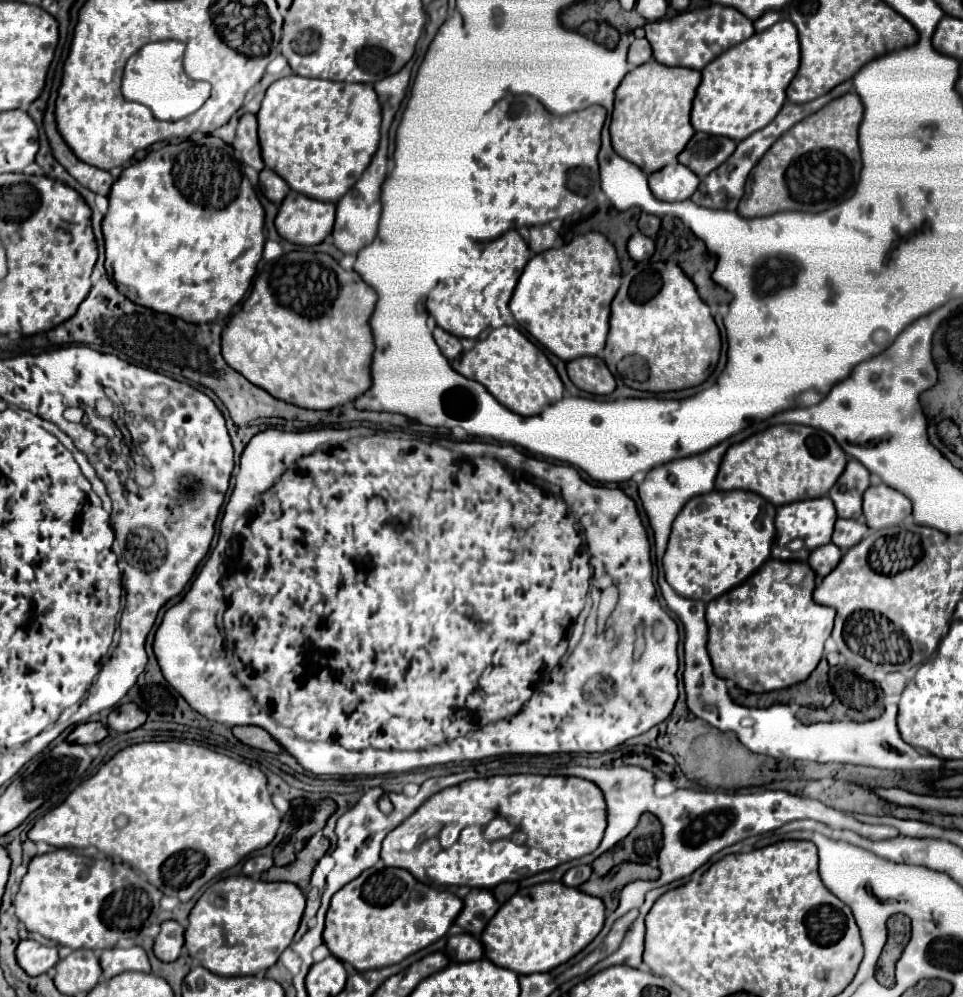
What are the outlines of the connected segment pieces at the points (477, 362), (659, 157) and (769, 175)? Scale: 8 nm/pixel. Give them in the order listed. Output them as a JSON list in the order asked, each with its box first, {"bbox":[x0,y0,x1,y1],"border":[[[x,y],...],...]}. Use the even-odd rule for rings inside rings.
[{"bbox":[452,326,564,416],"border":[[[512,326],[492,330],[488,338],[478,340],[474,348],[464,352],[460,362],[454,362],[452,366],[462,376],[480,382],[502,406],[520,416],[536,416],[564,394],[562,380],[544,352]]]},{"bbox":[610,60,702,174],"border":[[[650,60],[630,70],[616,90],[610,124],[612,146],[618,156],[636,164],[644,174],[662,170],[666,164],[676,160],[676,156],[694,136],[694,128],[690,124],[690,110],[700,82],[702,74],[698,70],[670,68],[658,64],[656,60]]]},{"bbox":[738,92,864,218],"border":[[[848,92],[790,128],[780,140],[774,142],[774,146],[752,170],[746,196],[738,206],[738,214],[758,218],[784,210],[824,212],[826,208],[848,200],[856,190],[862,170],[858,150],[858,128],[862,114],[864,106],[858,94]]]}]

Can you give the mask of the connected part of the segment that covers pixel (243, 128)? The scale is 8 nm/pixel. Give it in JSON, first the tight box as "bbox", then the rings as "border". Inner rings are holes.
{"bbox":[234,114,264,172],"border":[[[244,114],[238,122],[238,130],[236,130],[236,144],[234,148],[240,152],[240,158],[244,162],[248,162],[252,168],[256,168],[258,172],[264,168],[262,156],[260,156],[260,144],[258,144],[258,124],[256,124],[256,116],[254,114]]]}

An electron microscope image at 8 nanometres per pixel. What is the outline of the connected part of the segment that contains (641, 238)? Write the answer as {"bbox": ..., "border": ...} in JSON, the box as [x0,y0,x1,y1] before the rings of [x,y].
{"bbox":[628,234,654,262],"border":[[[634,234],[630,240],[628,240],[628,254],[634,262],[642,262],[642,260],[648,260],[652,254],[654,254],[654,240],[644,236],[644,234]]]}

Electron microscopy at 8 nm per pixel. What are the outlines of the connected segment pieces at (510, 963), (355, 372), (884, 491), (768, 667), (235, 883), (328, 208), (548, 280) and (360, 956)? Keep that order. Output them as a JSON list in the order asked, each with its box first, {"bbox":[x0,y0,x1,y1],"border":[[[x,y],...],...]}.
[{"bbox":[480,882,604,974],"border":[[[542,882],[518,890],[502,904],[480,940],[484,958],[502,968],[510,968],[516,974],[550,972],[586,948],[602,930],[602,924],[604,904],[600,898],[564,886],[562,882]]]},{"bbox":[222,252,376,410],"border":[[[290,252],[284,254],[272,262],[262,262],[260,270],[258,270],[258,278],[256,284],[252,288],[252,294],[248,296],[248,300],[242,304],[242,310],[238,314],[234,314],[228,322],[228,326],[224,328],[222,334],[222,356],[228,362],[230,368],[234,368],[236,372],[240,372],[246,380],[250,380],[252,384],[258,384],[260,388],[264,388],[266,392],[270,392],[274,398],[280,398],[288,404],[300,406],[300,408],[310,408],[310,410],[332,410],[336,406],[354,402],[358,396],[362,396],[370,384],[372,384],[372,376],[370,376],[370,364],[372,364],[372,350],[374,350],[374,338],[372,338],[372,330],[370,330],[370,316],[376,308],[376,292],[352,270],[344,270],[332,256],[328,254],[314,254],[314,252]]]},{"bbox":[864,484,912,530],"border":[[[878,484],[864,492],[864,518],[868,528],[882,530],[900,524],[912,512],[912,502],[898,490]]]},{"bbox":[706,560,834,690],"border":[[[768,560],[738,588],[722,594],[706,606],[708,622],[708,654],[714,666],[714,674],[724,680],[734,680],[742,690],[780,690],[798,684],[810,676],[818,666],[824,650],[824,642],[834,626],[834,608],[820,606],[812,600],[814,572],[807,562],[782,562]]]},{"bbox":[184,876,306,976],"border":[[[230,876],[212,884],[190,910],[184,946],[204,968],[220,976],[248,976],[268,970],[290,946],[306,898],[290,882],[256,882],[248,876]]]},{"bbox":[276,190,336,246],"border":[[[292,190],[278,210],[276,230],[292,244],[316,246],[332,232],[334,214],[336,204],[320,202]]]},{"bbox":[510,232,620,360],"border":[[[590,232],[562,248],[536,254],[518,280],[510,310],[516,322],[560,360],[598,356],[606,344],[610,302],[620,288],[620,278],[620,260],[612,242],[600,232]]]},{"bbox":[322,868,460,972],"border":[[[370,868],[332,896],[322,940],[332,956],[352,964],[358,972],[386,968],[440,940],[460,910],[458,896],[422,884],[406,870]]]}]

